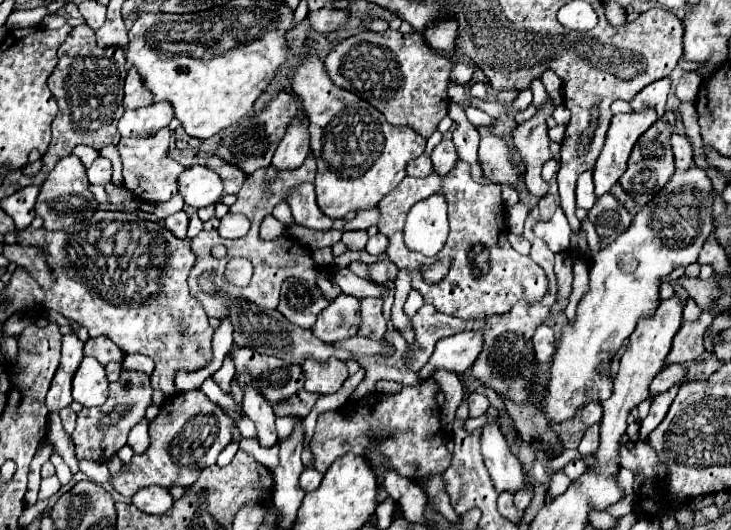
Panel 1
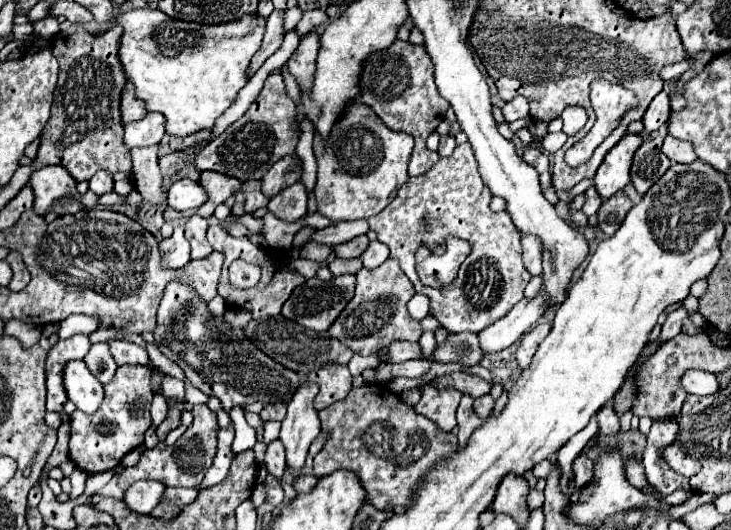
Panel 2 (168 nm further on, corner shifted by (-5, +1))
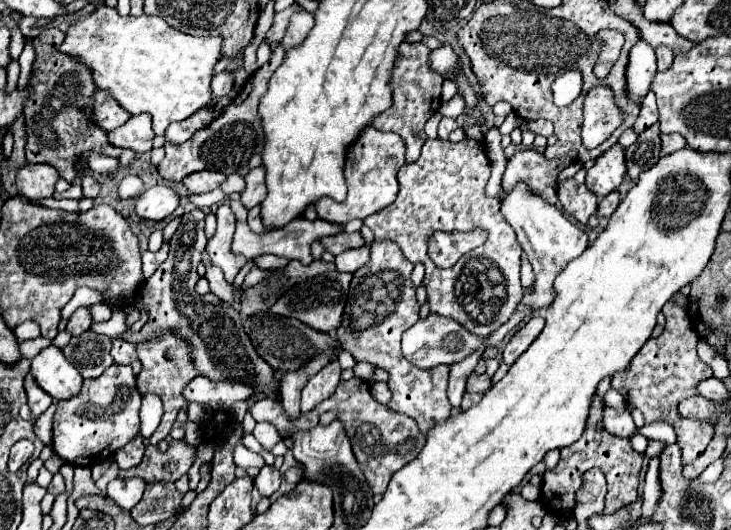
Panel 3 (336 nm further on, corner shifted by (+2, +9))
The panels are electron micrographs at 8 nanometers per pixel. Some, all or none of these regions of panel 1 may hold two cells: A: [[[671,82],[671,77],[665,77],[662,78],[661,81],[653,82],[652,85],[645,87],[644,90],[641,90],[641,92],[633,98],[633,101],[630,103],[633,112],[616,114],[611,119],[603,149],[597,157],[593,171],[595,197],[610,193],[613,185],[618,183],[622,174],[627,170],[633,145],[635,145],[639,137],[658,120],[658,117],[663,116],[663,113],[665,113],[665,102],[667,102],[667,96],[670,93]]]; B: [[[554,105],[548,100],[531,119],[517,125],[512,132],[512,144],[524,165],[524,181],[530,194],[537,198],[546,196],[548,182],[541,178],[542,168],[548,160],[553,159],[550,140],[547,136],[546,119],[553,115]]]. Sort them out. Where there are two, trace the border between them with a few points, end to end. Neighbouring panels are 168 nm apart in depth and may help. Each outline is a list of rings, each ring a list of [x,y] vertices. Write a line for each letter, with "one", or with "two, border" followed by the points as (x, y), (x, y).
A: two, border (633, 111), (651, 108), (657, 117)
B: one

